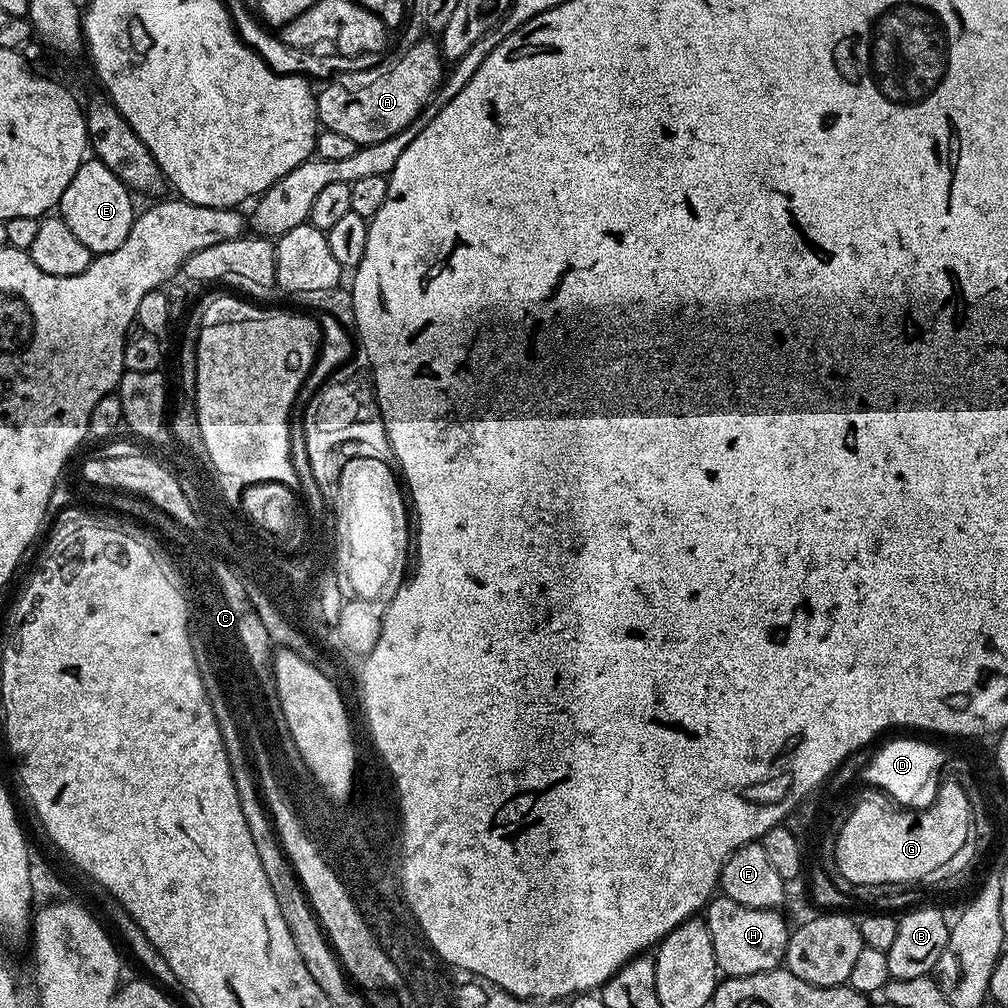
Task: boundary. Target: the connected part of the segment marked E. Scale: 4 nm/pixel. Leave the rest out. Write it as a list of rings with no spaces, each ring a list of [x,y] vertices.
[[[88,158],[82,166],[78,166],[78,174],[70,178],[70,186],[66,186],[66,194],[62,194],[58,205],[58,215],[66,222],[66,226],[70,226],[70,231],[76,235],[78,242],[82,242],[82,246],[86,246],[93,254],[109,252],[118,250],[118,246],[122,246],[130,234],[134,219],[132,199],[134,196],[130,189],[101,160]]]

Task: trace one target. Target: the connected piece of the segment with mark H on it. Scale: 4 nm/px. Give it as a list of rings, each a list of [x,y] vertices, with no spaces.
[[[723,894],[709,900],[706,905],[706,919],[710,942],[714,942],[717,969],[725,977],[731,978],[769,972],[781,967],[788,945],[790,924],[787,924],[780,914],[771,908],[742,906]]]

